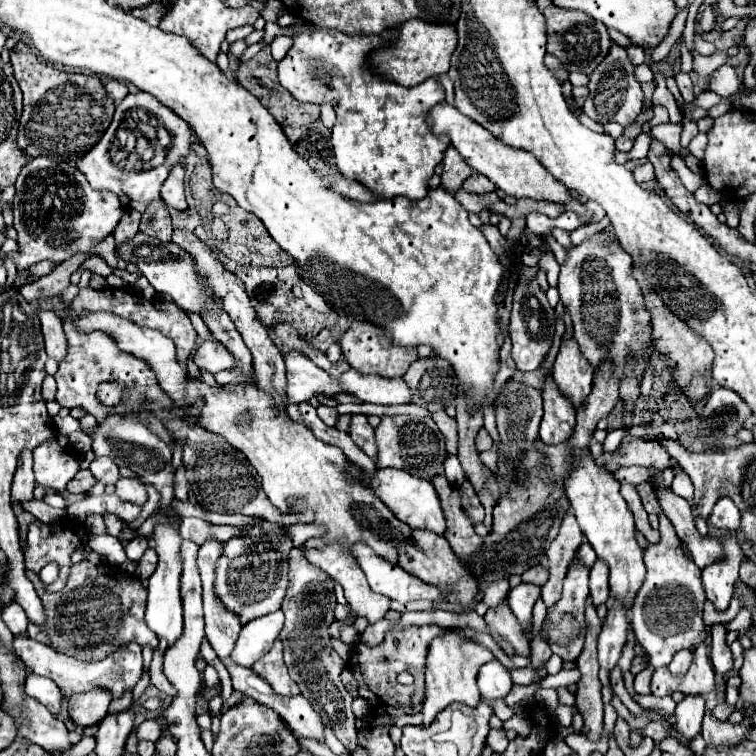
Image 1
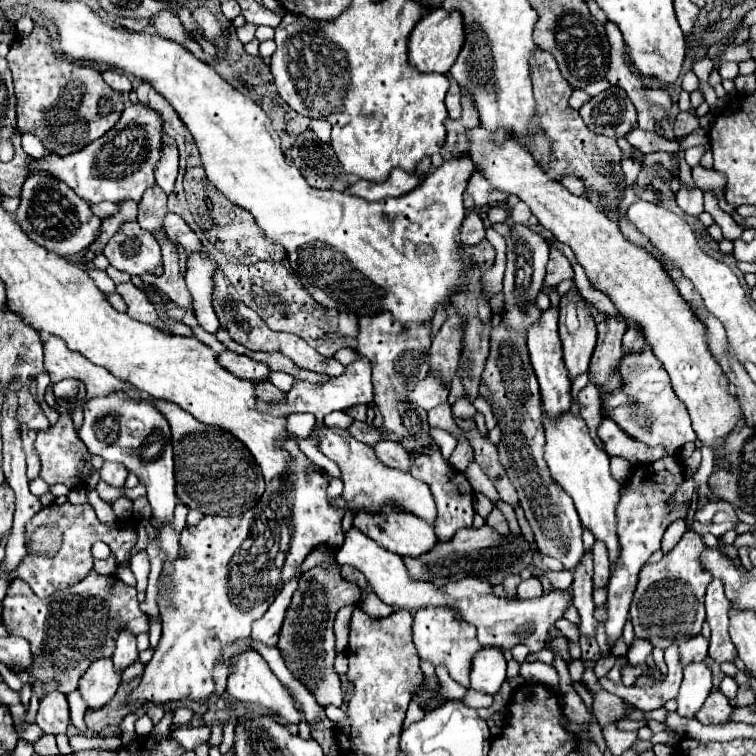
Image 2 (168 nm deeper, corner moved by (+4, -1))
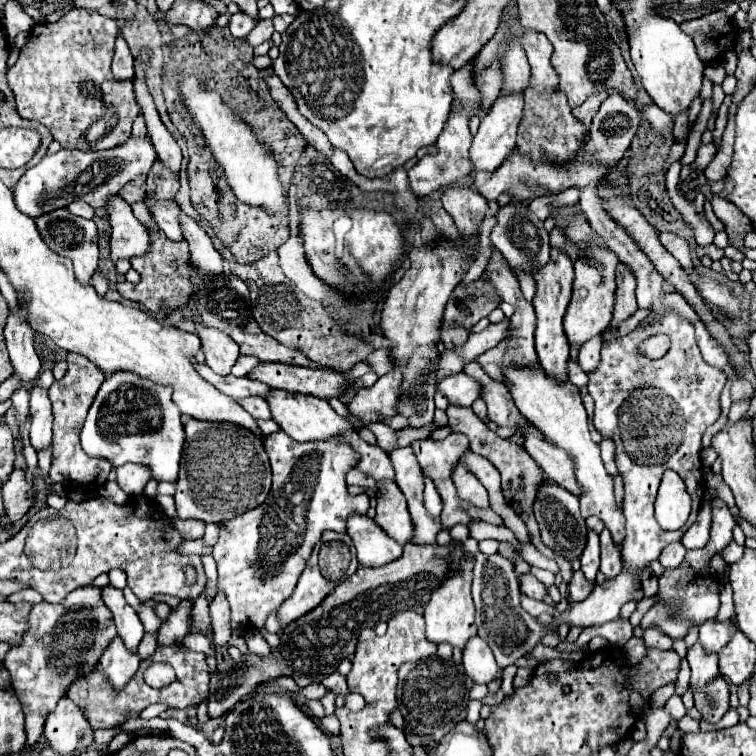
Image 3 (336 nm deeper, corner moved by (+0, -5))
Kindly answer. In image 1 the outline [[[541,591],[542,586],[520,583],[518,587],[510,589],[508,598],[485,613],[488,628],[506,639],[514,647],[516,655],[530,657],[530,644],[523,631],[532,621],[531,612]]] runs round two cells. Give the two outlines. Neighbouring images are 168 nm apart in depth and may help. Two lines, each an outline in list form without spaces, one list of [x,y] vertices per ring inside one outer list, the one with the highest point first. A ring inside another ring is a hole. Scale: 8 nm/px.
[[[525,582],[520,583],[518,587],[510,589],[508,603],[522,629],[527,628],[532,621],[531,612],[533,611],[535,601],[540,598],[541,591],[542,586]]]
[[[508,598],[503,599],[496,608],[490,608],[484,618],[492,632],[497,632],[514,647],[516,655],[530,657],[530,644],[523,633],[524,629],[511,611]]]

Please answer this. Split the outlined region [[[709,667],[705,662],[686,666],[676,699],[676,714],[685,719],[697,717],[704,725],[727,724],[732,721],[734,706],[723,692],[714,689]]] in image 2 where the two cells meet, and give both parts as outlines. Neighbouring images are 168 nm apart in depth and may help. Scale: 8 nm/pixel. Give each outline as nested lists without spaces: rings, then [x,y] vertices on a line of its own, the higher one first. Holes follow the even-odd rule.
[[[704,663],[689,664],[684,669],[683,683],[677,696],[676,714],[685,719],[696,718],[699,709],[712,692],[710,666]]]
[[[712,689],[696,717],[704,725],[722,725],[732,721],[733,710],[723,692]]]

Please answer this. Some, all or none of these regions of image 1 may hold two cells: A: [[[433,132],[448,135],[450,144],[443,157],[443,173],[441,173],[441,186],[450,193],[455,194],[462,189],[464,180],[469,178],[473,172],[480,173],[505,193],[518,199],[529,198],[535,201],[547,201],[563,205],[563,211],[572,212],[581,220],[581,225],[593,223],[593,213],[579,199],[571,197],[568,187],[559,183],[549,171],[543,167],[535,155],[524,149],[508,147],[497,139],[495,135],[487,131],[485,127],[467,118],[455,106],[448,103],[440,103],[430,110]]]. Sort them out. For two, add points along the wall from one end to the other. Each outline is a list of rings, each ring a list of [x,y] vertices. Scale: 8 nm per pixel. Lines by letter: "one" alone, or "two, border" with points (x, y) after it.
A: two, border (450, 144), (461, 157), (474, 171)

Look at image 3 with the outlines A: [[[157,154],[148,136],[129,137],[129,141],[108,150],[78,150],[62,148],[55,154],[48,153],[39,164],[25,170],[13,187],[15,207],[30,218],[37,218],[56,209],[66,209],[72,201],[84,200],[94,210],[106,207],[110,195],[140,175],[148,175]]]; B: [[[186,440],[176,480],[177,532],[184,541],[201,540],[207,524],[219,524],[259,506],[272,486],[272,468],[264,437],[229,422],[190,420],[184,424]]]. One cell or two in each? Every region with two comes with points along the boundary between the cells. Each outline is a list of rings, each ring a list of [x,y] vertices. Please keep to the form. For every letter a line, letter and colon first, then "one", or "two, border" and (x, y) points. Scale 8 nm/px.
A: one
B: two, border (179, 519), (194, 517), (200, 519), (205, 525)

